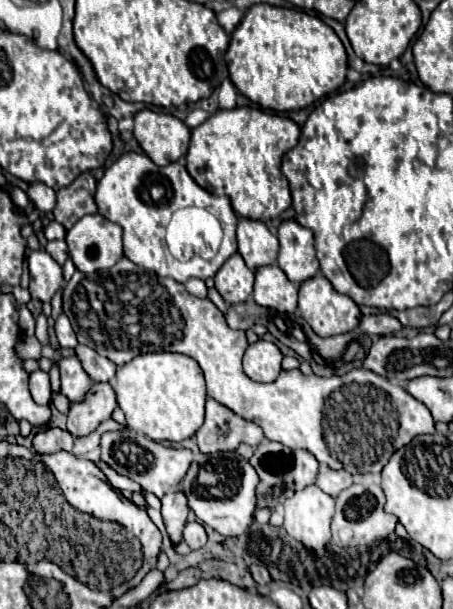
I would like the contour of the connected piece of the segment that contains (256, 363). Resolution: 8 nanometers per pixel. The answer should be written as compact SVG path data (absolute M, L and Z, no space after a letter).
M257 340L243 356L243 370L255 382L271 382L281 372L281 352L273 342Z

